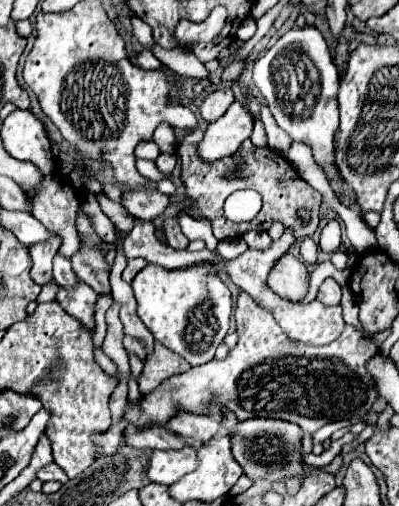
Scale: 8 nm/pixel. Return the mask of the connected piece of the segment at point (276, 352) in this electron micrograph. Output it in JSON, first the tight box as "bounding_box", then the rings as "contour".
{"bounding_box":[92,291,378,457],"contour":[[[244,291],[238,295],[234,317],[236,331],[240,333],[236,347],[224,359],[212,359],[166,379],[156,391],[142,395],[138,405],[130,403],[120,423],[92,436],[98,457],[118,453],[118,447],[124,445],[124,431],[128,425],[136,429],[166,425],[180,409],[194,415],[222,415],[228,409],[238,421],[252,417],[284,419],[300,425],[306,433],[316,433],[326,423],[340,419],[356,421],[372,409],[378,395],[374,379],[368,375],[366,361],[370,355],[376,355],[378,345],[364,339],[358,329],[346,325],[336,341],[322,347],[296,343],[280,331],[274,315],[262,309],[256,299]]]}

